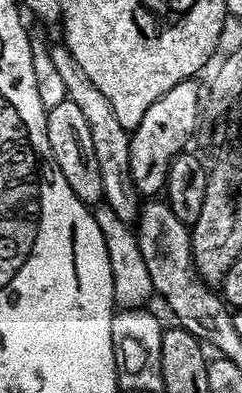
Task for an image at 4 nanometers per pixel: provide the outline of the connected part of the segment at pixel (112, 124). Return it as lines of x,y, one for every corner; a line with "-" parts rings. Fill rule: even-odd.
65,46
51,47
49,54
52,66
56,66
57,73
64,80
68,99
80,106
84,119
88,121
88,130
92,130
92,150
96,150
96,162
100,166
105,203
110,204
122,220
133,221
140,211
140,196
130,183
130,132
120,126
120,118
116,118
116,110
112,110
108,98
104,98
104,94
100,94
100,90
88,82

